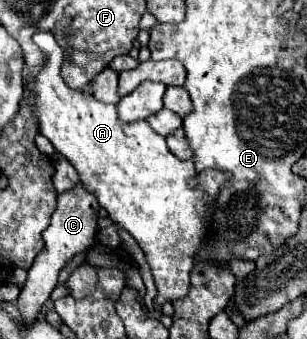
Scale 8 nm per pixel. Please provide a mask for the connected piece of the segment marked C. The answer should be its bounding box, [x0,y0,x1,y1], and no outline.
[18,185,100,323]

